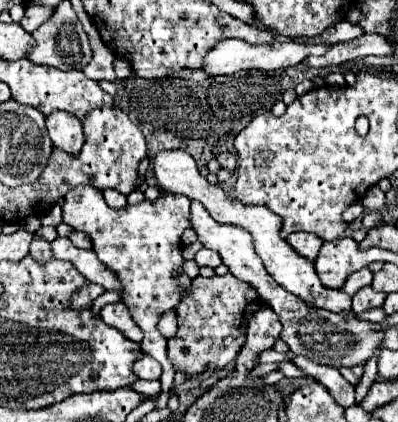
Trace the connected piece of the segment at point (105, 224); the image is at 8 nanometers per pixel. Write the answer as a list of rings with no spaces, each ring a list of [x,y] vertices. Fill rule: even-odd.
[[[77,186],[65,194],[63,222],[73,230],[85,232],[99,260],[113,270],[123,284],[123,302],[131,310],[133,320],[143,330],[141,348],[163,366],[161,386],[165,392],[173,386],[175,368],[167,356],[167,338],[159,334],[159,316],[173,310],[191,288],[191,278],[183,272],[181,234],[191,226],[187,196],[161,194],[157,202],[143,200],[137,206],[125,206],[121,210],[109,208],[103,194],[93,186]]]

